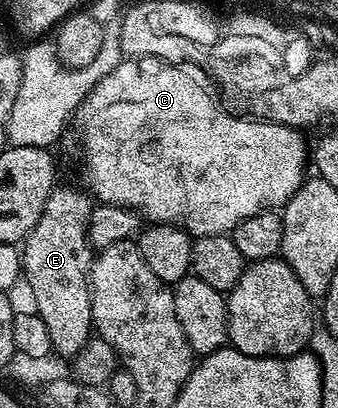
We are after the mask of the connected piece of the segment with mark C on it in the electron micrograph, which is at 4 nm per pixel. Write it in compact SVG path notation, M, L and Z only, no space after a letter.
M125 57L119 62L108 76L103 76L94 84L92 90L75 110L70 119L71 129L76 129L76 138L80 141L80 154L84 157L83 185L87 193L97 203L118 204L122 208L130 208L140 215L141 219L152 224L162 226L183 226L185 232L191 234L193 239L214 236L215 234L231 235L232 229L242 220L246 220L255 214L261 214L263 210L275 211L290 201L294 192L304 182L307 167L310 162L310 150L304 147L304 138L299 129L294 126L283 126L280 122L266 122L253 120L248 116L228 114L222 110L217 99L207 94L190 75L179 65L172 65L162 59L149 57Z

